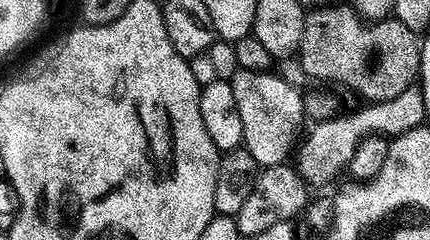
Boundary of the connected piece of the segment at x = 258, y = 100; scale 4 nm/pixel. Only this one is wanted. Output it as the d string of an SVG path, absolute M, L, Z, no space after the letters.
M241 67L235 71L230 76L229 84L234 92L234 100L238 102L238 114L242 119L243 147L259 167L285 163L291 157L291 150L293 153L300 136L298 132L302 120L306 118L303 95L300 96L290 83L276 76L274 72L251 71Z

